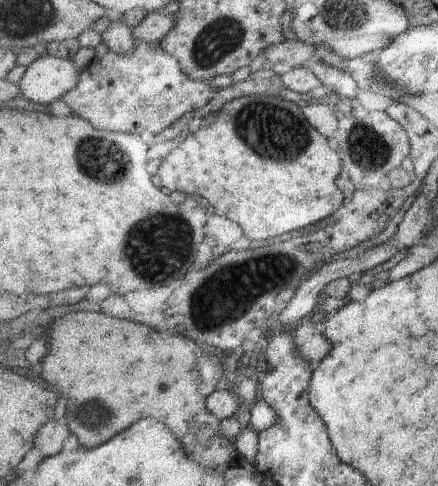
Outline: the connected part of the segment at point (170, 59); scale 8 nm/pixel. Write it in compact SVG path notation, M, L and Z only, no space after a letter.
M136 38L133 54L121 56L121 54L109 51L107 56L87 65L82 70L77 88L64 94L60 100L71 108L73 114L89 120L99 130L113 130L113 132L137 135L148 131L155 135L167 130L173 122L177 122L187 112L207 106L215 98L216 92L210 81L191 80L183 72L179 61L172 54L163 50L161 43L152 43L143 40L143 38Z

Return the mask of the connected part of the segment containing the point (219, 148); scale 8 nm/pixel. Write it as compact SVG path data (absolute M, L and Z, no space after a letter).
M245 96L245 98L239 98L239 100L235 99L233 102L229 102L215 117L217 120L211 126L201 128L199 132L188 132L184 135L183 142L179 144L179 148L175 148L162 162L158 172L165 188L169 188L169 190L183 190L183 192L187 192L187 196L189 194L199 194L199 196L202 196L209 202L217 215L225 216L225 218L229 218L229 220L233 220L233 222L239 224L244 230L244 236L250 239L251 242L261 242L263 240L277 238L285 234L293 233L295 230L313 226L313 224L323 222L323 220L328 219L341 210L345 196L339 190L339 186L335 184L337 182L337 176L341 174L341 166L343 166L341 164L341 153L338 150L331 150L329 140L323 138L321 134L317 134L317 130L313 128L312 124L309 124L309 120L305 118L303 110L297 104L287 102L287 100L283 100L280 96Z

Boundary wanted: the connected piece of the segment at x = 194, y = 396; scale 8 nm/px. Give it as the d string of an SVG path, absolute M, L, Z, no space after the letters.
M73 312L73 314L69 314L69 316L63 316L63 318L59 318L59 320L53 324L49 336L51 336L53 346L51 346L51 354L43 360L43 378L45 378L49 384L59 386L61 392L67 394L67 398L69 398L69 412L67 412L69 428L79 436L77 439L80 448L97 448L105 444L107 440L111 440L113 436L121 434L123 430L131 428L131 426L133 426L135 422L139 422L141 418L147 418L147 394L149 394L151 414L155 414L157 418L163 418L163 422L169 422L169 424L165 424L165 426L169 426L171 432L174 432L178 438L181 439L183 446L186 447L186 453L190 455L191 460L195 460L195 462L198 462L201 466L206 467L209 467L210 465L208 464L212 462L215 467L218 467L227 466L227 463L230 463L231 460L235 460L236 456L240 456L240 452L236 449L235 445L228 445L227 442L220 440L223 438L224 420L217 418L212 412L207 410L207 398L210 397L210 394L213 394L213 388L205 392L205 378L203 378L203 374L205 374L205 370L209 370L209 372L211 372L211 370L217 370L217 368L219 368L217 372L223 370L223 368L221 368L221 360L219 360L221 354L209 354L209 352L201 350L201 346L199 346L197 342L193 342L191 338L185 338L185 336L181 336L181 334L175 336L175 334L171 334L171 332L157 332L157 330L153 330L153 328L149 328L149 326L143 326L143 324L137 324L137 322L125 322L125 320L111 318L111 316L99 314L99 312Z

